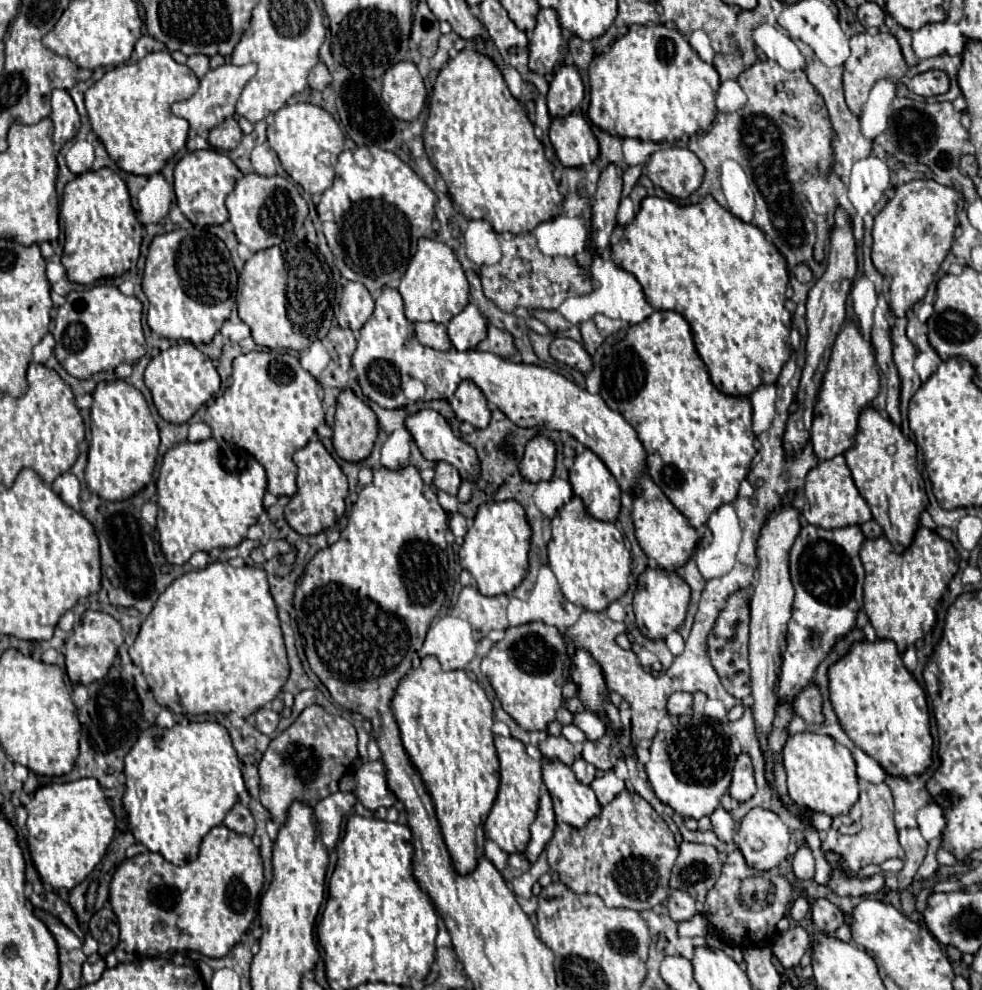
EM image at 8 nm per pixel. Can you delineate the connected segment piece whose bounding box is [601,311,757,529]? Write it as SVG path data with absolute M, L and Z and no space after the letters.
M655 311L639 325L631 325L627 337L617 343L601 363L601 397L621 413L637 431L645 447L645 465L649 477L659 485L667 499L689 519L691 527L701 527L719 507L737 499L741 481L757 455L755 433L751 429L751 401L721 393L709 379L709 373L693 345L691 327L677 311Z

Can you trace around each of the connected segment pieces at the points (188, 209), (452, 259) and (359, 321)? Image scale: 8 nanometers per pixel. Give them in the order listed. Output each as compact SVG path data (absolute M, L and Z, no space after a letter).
M215 149L191 151L175 165L175 195L179 209L195 225L221 225L229 213L225 209L225 197L235 187L235 163Z
M427 237L419 239L417 253L413 255L401 283L399 293L405 301L405 315L411 323L415 321L435 321L447 325L451 317L459 315L469 303L469 283L457 261L455 253L441 241L433 241Z
M349 281L345 285L339 309L347 317L349 327L353 329L353 333L357 333L367 323L367 319L373 313L373 305L375 305L373 297L365 289L365 285L359 285L355 281Z

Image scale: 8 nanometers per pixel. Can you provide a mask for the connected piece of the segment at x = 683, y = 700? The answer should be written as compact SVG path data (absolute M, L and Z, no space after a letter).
M673 693L667 701L667 711L671 717L679 717L679 715L691 715L691 703L693 703L693 695L691 693Z

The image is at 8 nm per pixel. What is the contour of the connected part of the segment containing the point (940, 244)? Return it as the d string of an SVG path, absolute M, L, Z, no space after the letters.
M909 181L895 189L893 199L885 205L885 209L875 217L873 225L873 265L877 271L889 281L889 305L895 317L905 317L905 313L925 297L927 287L931 285L935 273L939 271L945 255L951 249L953 243L953 231L957 227L957 205L959 205L959 193L951 187L939 185L935 181Z

